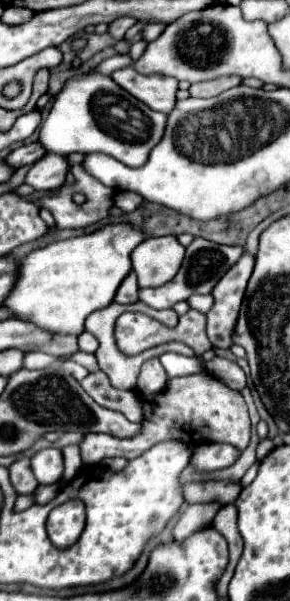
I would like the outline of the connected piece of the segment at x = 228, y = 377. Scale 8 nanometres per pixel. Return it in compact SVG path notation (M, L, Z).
M215 356L213 360L205 362L205 368L207 368L207 372L211 376L219 378L223 384L227 384L233 390L243 390L247 386L245 372L235 362L231 362L231 360L225 360L225 358Z

